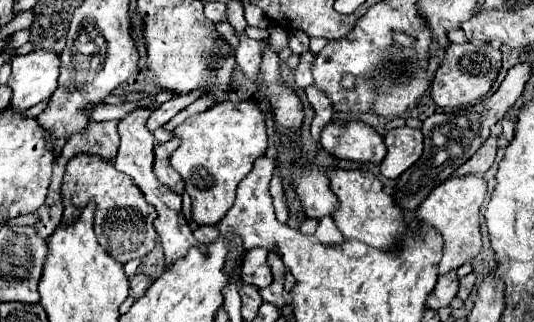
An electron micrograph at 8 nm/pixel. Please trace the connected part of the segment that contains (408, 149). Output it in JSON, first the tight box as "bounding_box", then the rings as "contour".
{"bounding_box":[381,126,423,178],"contour":[[[409,126],[395,128],[385,134],[387,156],[381,162],[381,174],[385,178],[397,178],[411,164],[415,164],[423,152],[423,134]]]}

